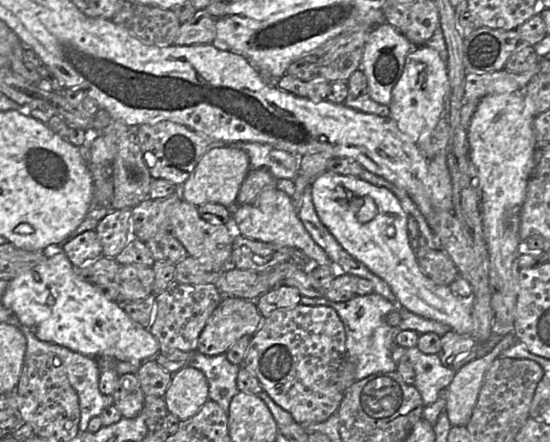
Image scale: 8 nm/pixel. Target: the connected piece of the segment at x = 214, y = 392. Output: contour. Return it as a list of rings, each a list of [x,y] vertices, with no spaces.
[[[197,351],[188,365],[204,373],[209,384],[208,398],[228,413],[232,398],[240,392],[237,386],[240,365],[231,363],[226,353],[207,356]]]

